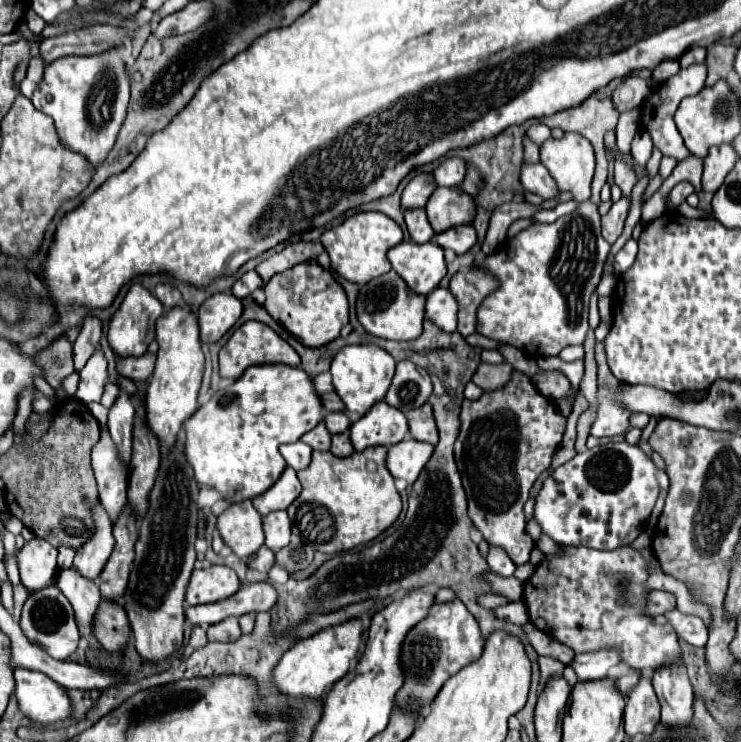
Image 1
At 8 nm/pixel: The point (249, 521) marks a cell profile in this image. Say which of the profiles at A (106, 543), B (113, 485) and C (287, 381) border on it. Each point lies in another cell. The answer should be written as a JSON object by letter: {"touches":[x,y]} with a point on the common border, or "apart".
{"A":"apart","B":"apart","C":{"touches":[241,501]}}

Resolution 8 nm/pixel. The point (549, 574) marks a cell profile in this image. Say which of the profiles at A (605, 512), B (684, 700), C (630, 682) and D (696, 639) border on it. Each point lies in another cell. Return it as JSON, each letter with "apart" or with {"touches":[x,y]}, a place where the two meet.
{"A":{"touches":[596,548]},"B":{"touches":[665,668]},"C":{"touches":[637,670]},"D":{"touches":[673,630]}}

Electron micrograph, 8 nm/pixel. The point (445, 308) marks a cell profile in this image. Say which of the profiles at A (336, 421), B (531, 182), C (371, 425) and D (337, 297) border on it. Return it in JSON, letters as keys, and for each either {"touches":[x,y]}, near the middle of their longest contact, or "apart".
{"A":"apart","B":"apart","C":"apart","D":"apart"}

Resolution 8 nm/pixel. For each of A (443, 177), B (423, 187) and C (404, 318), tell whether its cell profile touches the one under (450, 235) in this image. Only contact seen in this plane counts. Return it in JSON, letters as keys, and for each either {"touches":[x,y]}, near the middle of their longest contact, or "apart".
{"A":"apart","B":"apart","C":"apart"}

